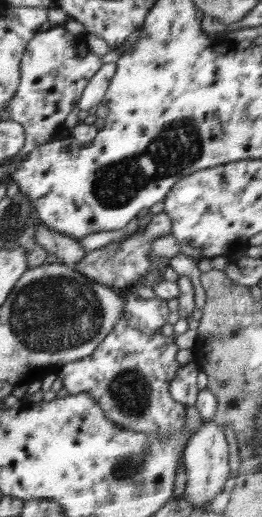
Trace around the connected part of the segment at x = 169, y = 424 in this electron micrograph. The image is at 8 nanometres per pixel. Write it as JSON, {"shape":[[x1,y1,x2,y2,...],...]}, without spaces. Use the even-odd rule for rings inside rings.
{"shape":[[128,289,122,299,124,305,120,317,104,341,96,346,90,356,70,362,58,373,58,376,62,378,62,388,66,388,70,395,88,393,100,404,102,411,105,412,105,418,118,428,144,432,144,434,152,434,158,438,166,438,170,434,180,434,182,430,186,430,186,411,190,410,190,406,182,404,170,396,170,383,176,378,180,364,176,362,178,348,174,344,175,340,160,334,160,328,164,326,164,322,168,318,166,301,157,297,144,300,133,289]]}

